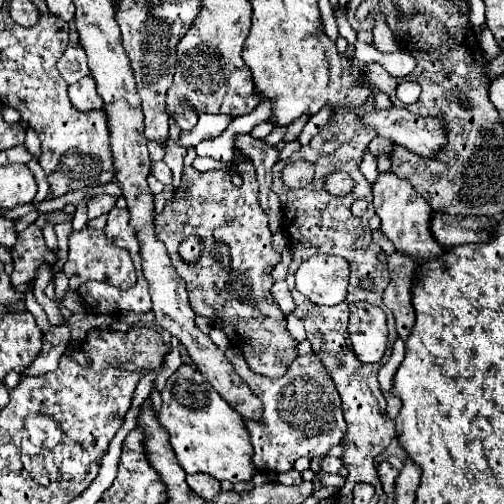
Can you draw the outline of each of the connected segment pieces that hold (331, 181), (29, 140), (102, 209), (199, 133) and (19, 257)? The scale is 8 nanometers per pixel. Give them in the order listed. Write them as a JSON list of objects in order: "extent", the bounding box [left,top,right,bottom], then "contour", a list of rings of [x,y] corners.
[{"extent":[326,172,354,196],"contour":[[[332,172],[326,178],[326,190],[334,196],[348,196],[354,190],[354,180],[350,180],[346,172]]]},{"extent":[26,126,40,158],"contour":[[[28,126],[26,128],[26,148],[38,158],[40,156],[40,140],[38,140],[38,136],[36,136],[36,132]]]},{"extent":[88,194,116,220],"contour":[[[108,194],[94,196],[88,200],[88,218],[94,220],[102,214],[108,214],[114,206],[116,206],[116,196],[108,196]]]},{"extent":[180,114,232,148],"contour":[[[202,114],[198,118],[198,124],[192,130],[182,132],[180,144],[184,148],[190,148],[190,146],[200,144],[202,140],[212,140],[212,138],[220,136],[228,128],[230,122],[232,122],[232,118],[226,114]]]},{"extent":[10,224,56,286],"contour":[[[30,224],[22,234],[18,234],[18,240],[12,248],[12,262],[14,272],[10,276],[12,286],[24,286],[36,280],[36,272],[42,264],[52,266],[56,262],[56,252],[52,252],[44,244],[42,230],[36,224]]]}]

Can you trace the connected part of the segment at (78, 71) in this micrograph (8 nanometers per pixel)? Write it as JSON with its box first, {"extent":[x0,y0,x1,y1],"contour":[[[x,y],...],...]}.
{"extent":[58,46,90,84],"contour":[[[68,46],[64,56],[58,60],[58,70],[60,70],[60,76],[68,84],[74,84],[80,78],[88,76],[90,70],[88,70],[88,62],[86,62],[86,56],[84,56],[84,50],[80,46],[76,46],[76,48]]]}

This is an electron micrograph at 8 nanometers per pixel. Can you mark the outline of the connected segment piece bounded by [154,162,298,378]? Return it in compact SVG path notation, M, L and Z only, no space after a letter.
M238 162L236 168L242 180L240 186L236 186L232 182L232 176L222 170L198 172L194 168L184 168L180 190L174 192L174 200L166 204L164 212L154 218L154 228L156 228L158 240L164 242L170 260L176 260L178 246L184 238L200 236L204 244L200 264L194 266L192 270L176 270L186 282L190 306L194 314L210 318L216 328L224 330L230 340L230 346L242 350L248 362L248 368L252 372L268 376L268 378L278 378L278 376L284 376L286 368L298 358L298 352L296 352L298 342L288 334L286 316L282 314L280 306L274 302L270 294L270 288L274 284L272 268L280 262L280 254L272 248L272 232L268 228L268 216L258 204L256 170L252 162Z

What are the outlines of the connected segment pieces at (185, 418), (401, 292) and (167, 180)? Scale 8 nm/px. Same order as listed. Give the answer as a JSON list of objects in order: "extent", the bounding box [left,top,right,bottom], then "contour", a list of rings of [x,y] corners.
[{"extent":[158,364,258,484],"contour":[[[182,364],[166,382],[162,390],[162,410],[158,414],[158,422],[168,432],[168,442],[178,458],[178,464],[188,474],[210,474],[216,480],[228,480],[232,484],[250,482],[258,472],[254,464],[250,464],[252,448],[250,434],[246,432],[246,424],[236,410],[204,380],[198,368]]]},{"extent":[384,252,416,340],"contour":[[[394,252],[392,256],[388,256],[388,268],[390,268],[392,280],[384,290],[384,304],[392,310],[396,318],[396,330],[400,338],[406,340],[416,322],[416,314],[412,306],[412,282],[416,276],[414,272],[416,262],[412,258],[406,258]]]},{"extent":[152,162,172,186],"contour":[[[156,162],[156,166],[152,168],[152,174],[164,184],[164,186],[168,186],[168,184],[172,184],[172,172],[170,172],[170,168],[166,166],[166,162]]]}]

